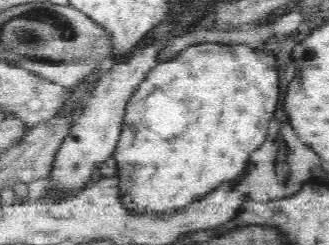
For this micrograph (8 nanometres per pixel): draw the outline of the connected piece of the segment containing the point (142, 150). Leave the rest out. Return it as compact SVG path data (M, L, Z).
M214 42L197 43L189 46L185 50L179 51L167 62L154 66L143 79L143 82L139 83L130 101L126 104L123 130L113 154L115 161L117 161L117 172L115 172L114 176L121 179L121 194L125 195L125 206L133 208L135 211L163 215L165 211L179 210L180 207L185 208L187 202L195 202L195 198L203 197L203 194L211 192L221 182L237 178L245 170L251 152L257 150L263 144L263 140L267 138L269 122L271 122L271 118L273 118L273 114L277 110L281 90L279 90L279 76L277 76L275 68L277 68L277 60L275 60L273 54L257 52L257 48L249 48L249 46L242 43Z

